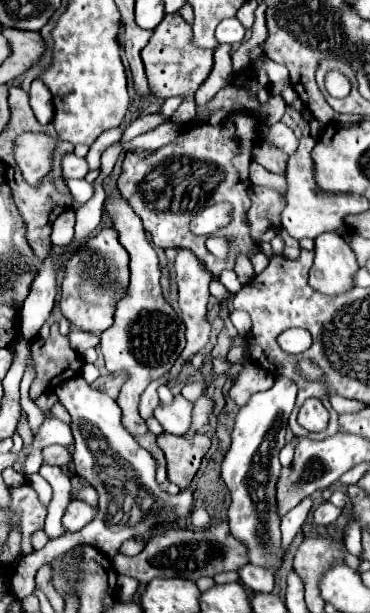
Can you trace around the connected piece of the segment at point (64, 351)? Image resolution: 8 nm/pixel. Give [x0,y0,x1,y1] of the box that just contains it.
[30,324,84,400]

